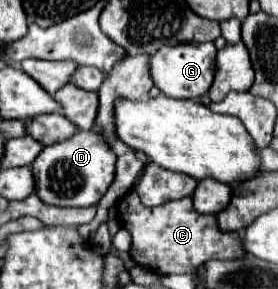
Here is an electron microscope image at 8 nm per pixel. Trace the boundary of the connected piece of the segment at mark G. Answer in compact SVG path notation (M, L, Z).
M180 43L174 47L162 47L154 55L150 55L148 67L154 85L164 95L174 99L198 99L212 85L214 59L216 59L214 43Z

